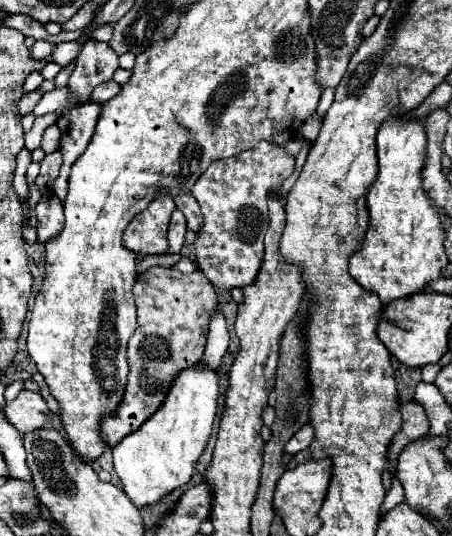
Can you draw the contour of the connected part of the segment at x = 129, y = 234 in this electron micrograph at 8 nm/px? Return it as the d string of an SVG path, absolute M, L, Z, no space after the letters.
M161 194L143 214L137 214L123 234L123 246L139 256L167 254L167 226L175 210L173 198Z

